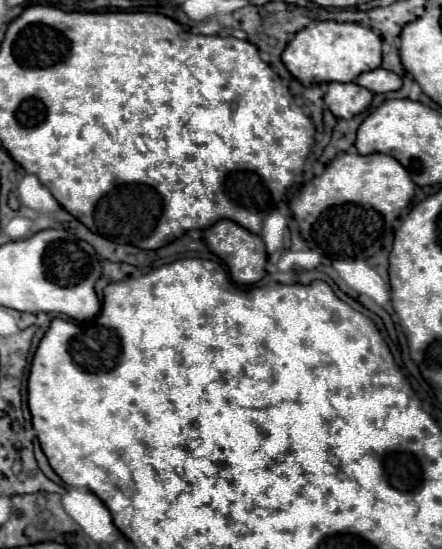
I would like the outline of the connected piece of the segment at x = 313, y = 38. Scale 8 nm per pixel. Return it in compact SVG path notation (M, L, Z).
M322 21L322 23L312 23L306 29L298 31L284 49L282 61L304 87L316 83L332 83L332 81L350 83L356 81L358 75L380 67L382 41L370 27L364 27L360 23Z

